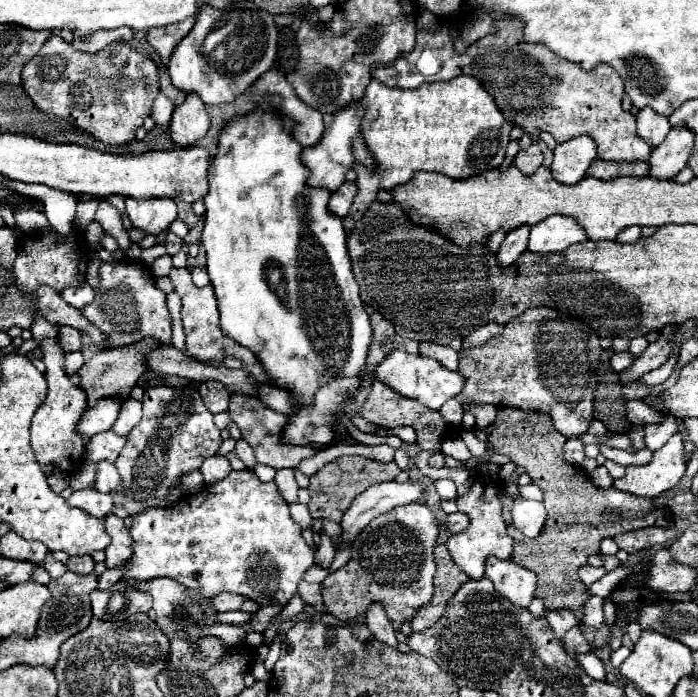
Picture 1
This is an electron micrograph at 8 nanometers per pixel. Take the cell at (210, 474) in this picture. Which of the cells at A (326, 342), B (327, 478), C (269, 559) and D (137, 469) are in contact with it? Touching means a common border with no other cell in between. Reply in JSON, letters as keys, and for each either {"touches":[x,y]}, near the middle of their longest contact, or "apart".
{"A":"apart","B":"apart","C":{"touches":[219,479]},"D":{"touches":[205,459]}}

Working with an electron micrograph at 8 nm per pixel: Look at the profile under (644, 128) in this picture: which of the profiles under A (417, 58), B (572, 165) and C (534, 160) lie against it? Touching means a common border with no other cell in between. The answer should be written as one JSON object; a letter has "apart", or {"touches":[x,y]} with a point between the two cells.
{"A":{"touches":[639,136]},"B":"apart","C":"apart"}

